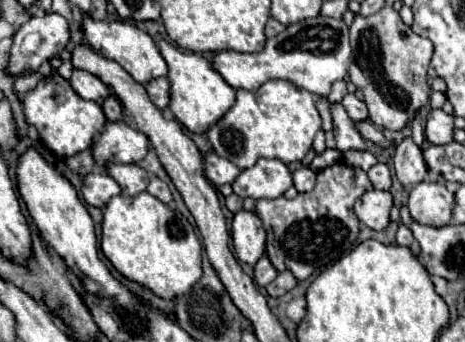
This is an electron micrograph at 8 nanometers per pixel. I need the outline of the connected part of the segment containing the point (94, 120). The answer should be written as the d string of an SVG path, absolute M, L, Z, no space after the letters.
M55 71L51 75L43 77L43 81L33 91L29 91L25 95L23 107L25 107L27 123L35 125L39 135L41 135L41 139L45 141L45 145L51 151L55 151L57 155L61 155L61 157L71 157L71 155L77 155L77 153L89 149L93 139L95 139L95 135L107 123L101 105L81 99L73 91L69 81L65 81Z

